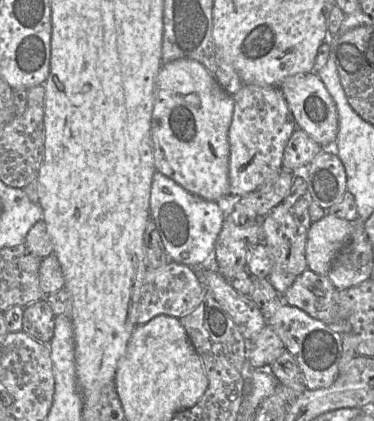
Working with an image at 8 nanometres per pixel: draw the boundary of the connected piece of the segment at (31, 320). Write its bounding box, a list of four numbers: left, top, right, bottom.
[22,298,55,344]

